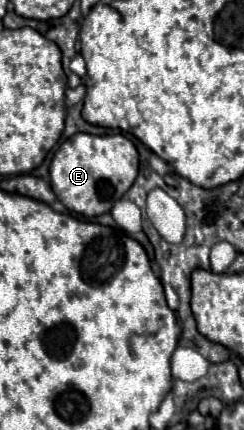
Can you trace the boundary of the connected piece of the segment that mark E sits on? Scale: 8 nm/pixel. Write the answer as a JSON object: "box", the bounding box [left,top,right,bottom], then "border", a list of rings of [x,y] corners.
{"box":[49,133,139,217],"border":[[[75,133],[55,151],[49,167],[51,189],[57,199],[75,213],[95,217],[111,211],[111,205],[123,197],[133,185],[139,171],[139,155],[135,145],[123,135],[91,135]]]}

